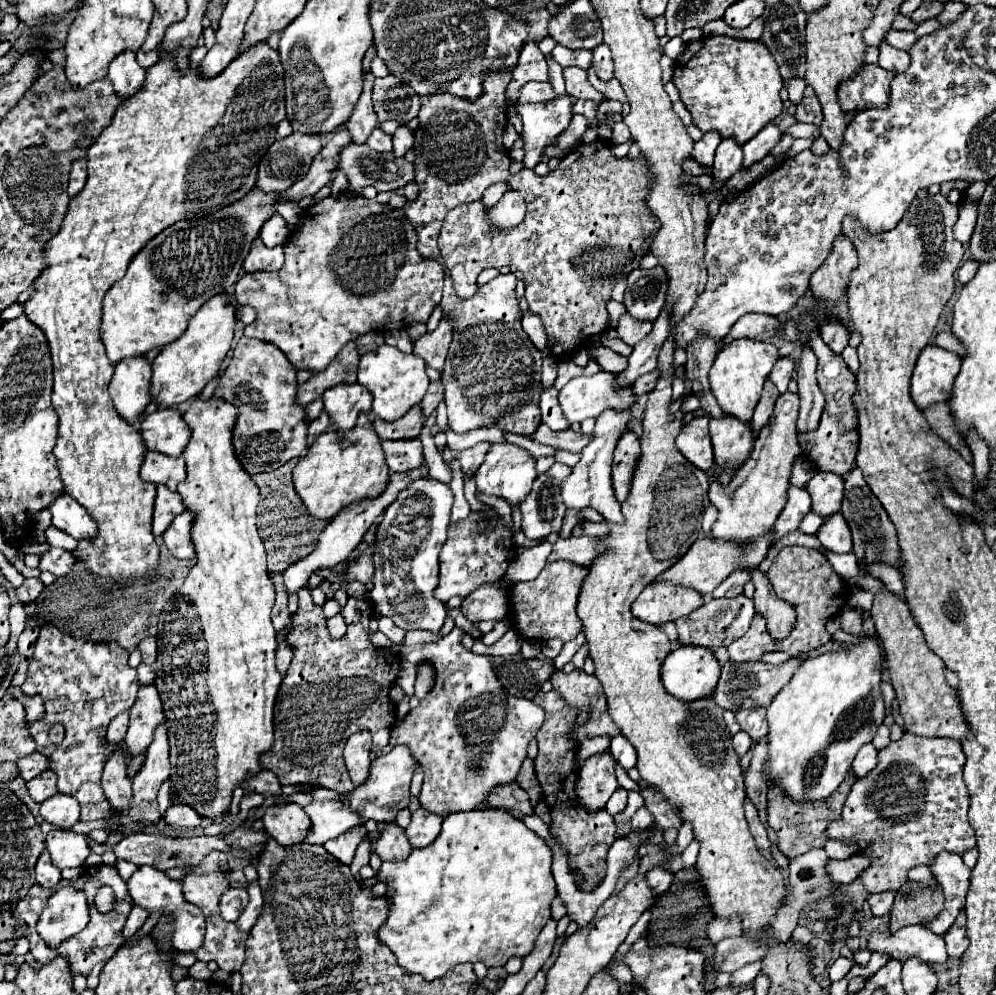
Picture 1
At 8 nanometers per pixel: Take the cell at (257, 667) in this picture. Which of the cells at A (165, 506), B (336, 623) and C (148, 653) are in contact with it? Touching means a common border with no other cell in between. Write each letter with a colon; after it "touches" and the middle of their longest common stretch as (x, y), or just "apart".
A: touches (181, 500)
B: apart
C: touches (156, 651)

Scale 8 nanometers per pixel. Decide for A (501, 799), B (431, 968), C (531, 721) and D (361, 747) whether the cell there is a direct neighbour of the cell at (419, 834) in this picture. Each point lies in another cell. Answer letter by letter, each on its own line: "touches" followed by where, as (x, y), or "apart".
A: apart
B: touches (433, 840)
C: touches (432, 812)
D: apart

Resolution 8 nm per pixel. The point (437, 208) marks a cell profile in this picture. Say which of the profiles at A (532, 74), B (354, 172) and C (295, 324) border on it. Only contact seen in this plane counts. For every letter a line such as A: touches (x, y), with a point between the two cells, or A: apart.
A: touches (506, 87)
B: touches (413, 171)
C: touches (416, 238)

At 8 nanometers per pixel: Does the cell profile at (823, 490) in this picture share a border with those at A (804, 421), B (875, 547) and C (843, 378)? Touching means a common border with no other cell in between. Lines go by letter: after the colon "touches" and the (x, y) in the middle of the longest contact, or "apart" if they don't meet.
A: apart
B: touches (842, 493)
C: touches (830, 472)

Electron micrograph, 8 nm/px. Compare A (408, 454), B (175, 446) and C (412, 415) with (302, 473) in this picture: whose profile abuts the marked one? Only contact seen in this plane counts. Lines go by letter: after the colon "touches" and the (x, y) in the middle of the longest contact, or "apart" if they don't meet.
A: touches (385, 457)
B: apart
C: touches (375, 430)

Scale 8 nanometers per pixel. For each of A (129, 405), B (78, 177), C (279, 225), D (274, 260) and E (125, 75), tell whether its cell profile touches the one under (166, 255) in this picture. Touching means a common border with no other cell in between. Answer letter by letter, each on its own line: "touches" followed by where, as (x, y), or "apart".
A: touches (129, 358)
B: apart
C: touches (265, 222)
D: touches (247, 252)
E: apart

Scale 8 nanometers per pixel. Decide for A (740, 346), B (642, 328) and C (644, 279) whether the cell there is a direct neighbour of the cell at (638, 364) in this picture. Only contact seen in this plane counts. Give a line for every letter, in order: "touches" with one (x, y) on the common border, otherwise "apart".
A: apart
B: touches (645, 336)
C: touches (659, 314)

